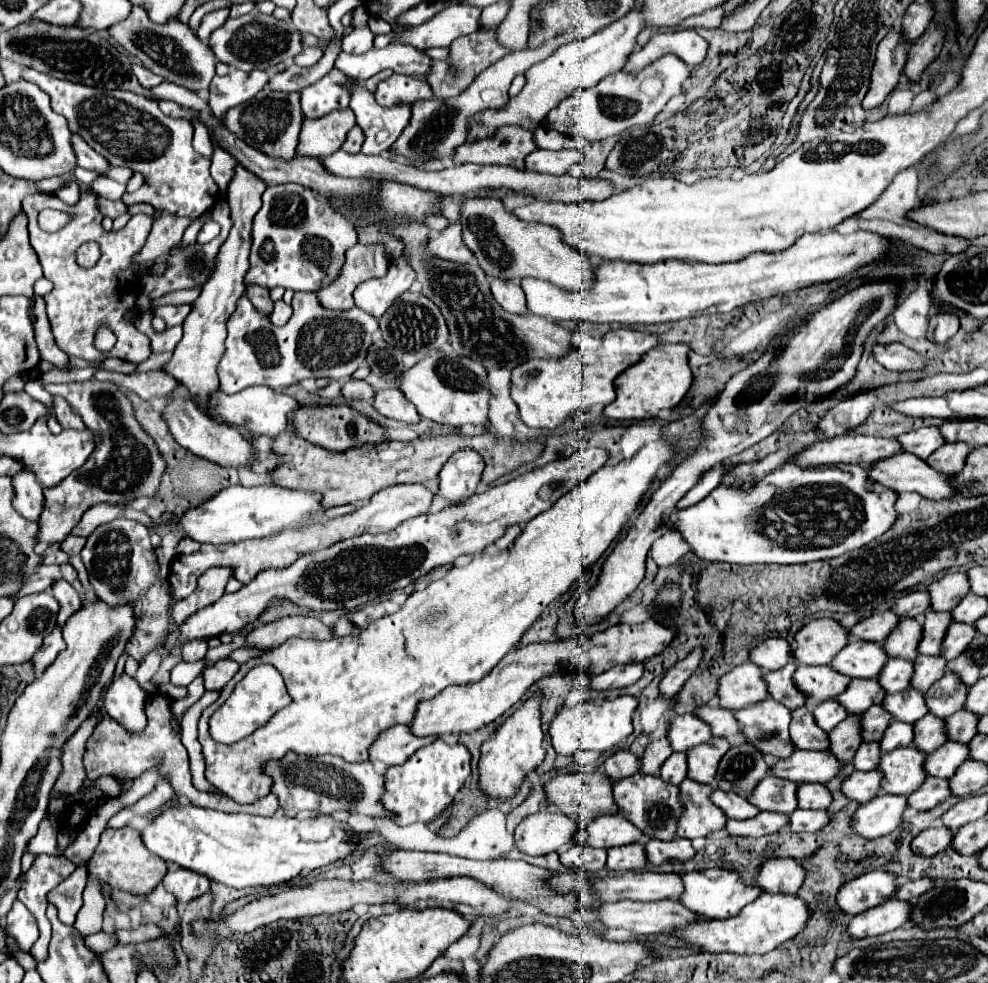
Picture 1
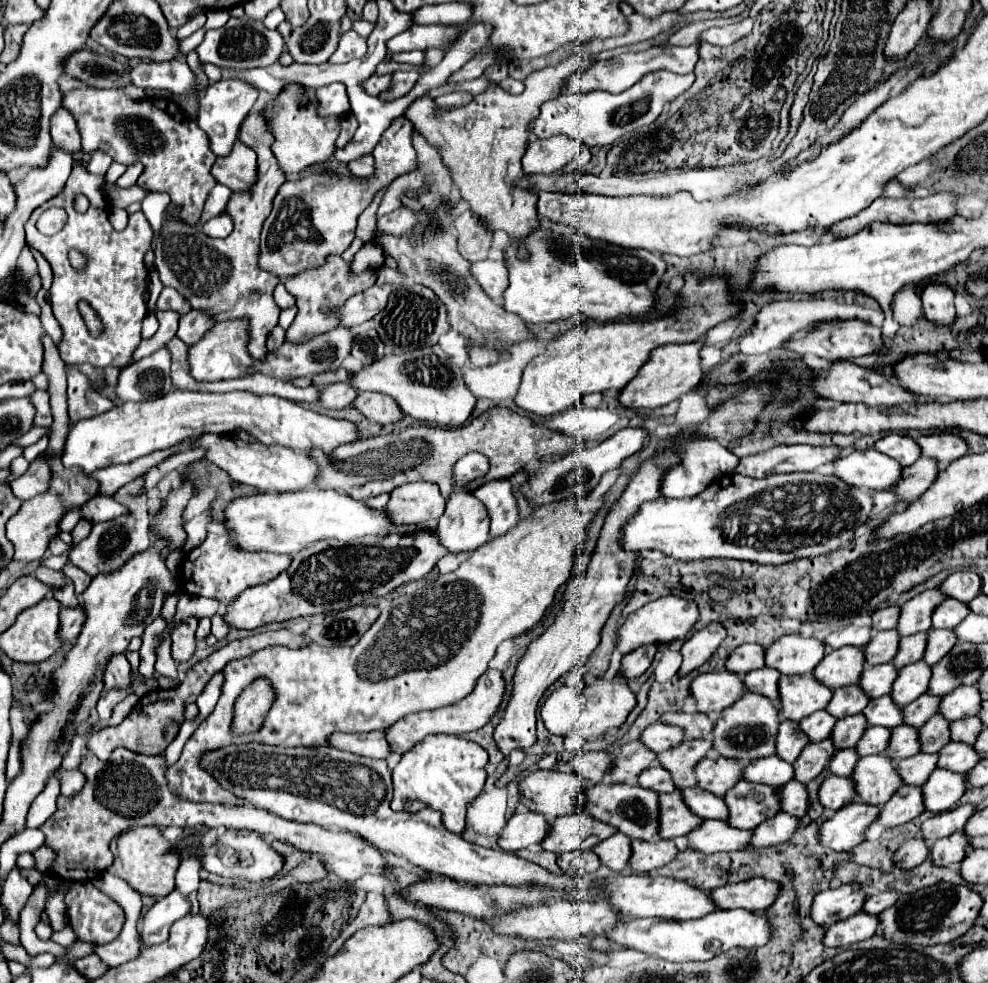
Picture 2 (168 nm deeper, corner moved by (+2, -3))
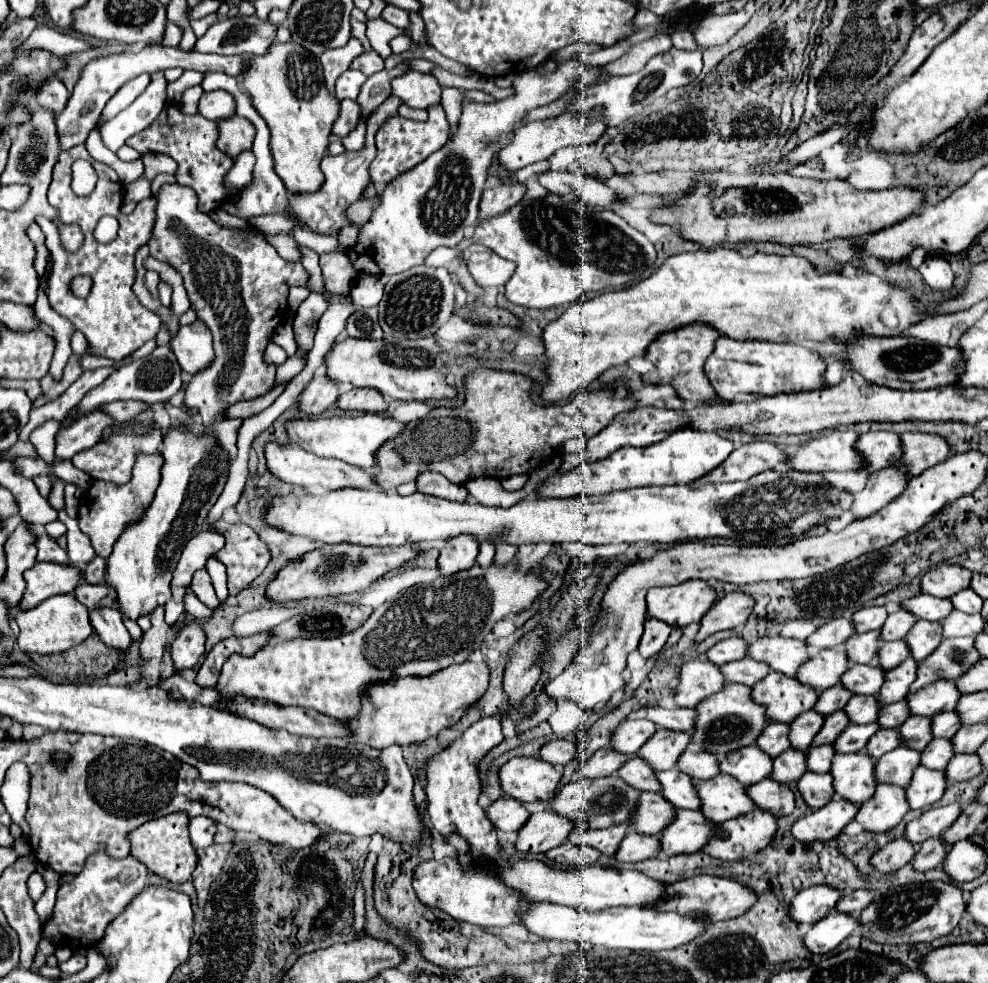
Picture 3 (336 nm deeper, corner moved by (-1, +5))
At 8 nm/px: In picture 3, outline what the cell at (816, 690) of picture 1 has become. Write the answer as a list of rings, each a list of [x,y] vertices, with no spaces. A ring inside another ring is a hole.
[[[771,670],[767,678],[753,686],[753,700],[767,708],[767,718],[789,724],[801,712],[807,712],[817,704],[819,692],[795,678]]]

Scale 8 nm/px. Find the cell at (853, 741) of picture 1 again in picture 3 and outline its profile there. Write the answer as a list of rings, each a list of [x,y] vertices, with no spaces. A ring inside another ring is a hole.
[[[789,748],[787,752],[783,752],[781,756],[775,758],[773,762],[773,780],[777,782],[795,782],[801,778],[801,774],[805,774],[805,752],[797,752],[795,748]]]

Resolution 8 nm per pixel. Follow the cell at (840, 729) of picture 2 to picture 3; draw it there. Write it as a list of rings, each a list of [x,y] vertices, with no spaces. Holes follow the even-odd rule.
[[[833,712],[829,716],[825,716],[825,724],[821,728],[821,732],[815,736],[813,746],[821,746],[821,744],[831,744],[833,740],[837,740],[837,736],[847,728],[849,720],[845,716],[845,712]]]

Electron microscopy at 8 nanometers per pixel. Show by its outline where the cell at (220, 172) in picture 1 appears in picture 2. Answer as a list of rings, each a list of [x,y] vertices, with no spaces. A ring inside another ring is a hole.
[[[220,80],[206,88],[206,92],[202,94],[202,98],[198,102],[198,120],[196,122],[210,136],[212,152],[216,156],[226,156],[226,152],[230,152],[232,144],[238,138],[240,124],[250,114],[256,98],[258,98],[258,92],[254,92],[254,88],[250,88],[250,84],[242,84],[242,80]]]

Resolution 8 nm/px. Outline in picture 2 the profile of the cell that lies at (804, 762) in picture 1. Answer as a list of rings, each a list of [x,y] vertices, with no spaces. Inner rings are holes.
[[[778,756],[758,758],[744,766],[742,778],[756,784],[764,784],[762,780],[766,780],[768,786],[782,786],[786,780],[792,780],[792,764],[786,764]]]

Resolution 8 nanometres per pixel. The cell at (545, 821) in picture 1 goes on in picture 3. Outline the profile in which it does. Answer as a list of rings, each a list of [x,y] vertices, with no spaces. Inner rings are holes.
[[[503,796],[489,806],[487,816],[497,830],[519,832],[521,824],[529,820],[529,810],[523,806],[523,802],[513,800],[511,796]]]

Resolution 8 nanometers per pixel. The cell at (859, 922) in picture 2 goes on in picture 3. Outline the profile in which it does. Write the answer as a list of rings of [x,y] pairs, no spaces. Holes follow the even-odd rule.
[[[829,912],[829,916],[813,924],[813,928],[805,934],[803,940],[813,954],[827,954],[837,948],[859,926],[859,920],[849,914]]]

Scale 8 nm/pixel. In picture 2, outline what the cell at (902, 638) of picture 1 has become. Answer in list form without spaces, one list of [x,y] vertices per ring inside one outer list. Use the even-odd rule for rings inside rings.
[[[896,630],[886,632],[874,632],[870,642],[864,646],[864,658],[868,664],[886,664],[894,658],[894,652],[898,652],[900,636]]]

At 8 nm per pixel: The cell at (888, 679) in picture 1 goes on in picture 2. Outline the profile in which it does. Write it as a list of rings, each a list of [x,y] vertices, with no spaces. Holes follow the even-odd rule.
[[[892,664],[864,668],[858,686],[866,692],[866,696],[880,698],[884,694],[890,694],[890,688],[892,688],[896,676],[898,676],[898,670]]]

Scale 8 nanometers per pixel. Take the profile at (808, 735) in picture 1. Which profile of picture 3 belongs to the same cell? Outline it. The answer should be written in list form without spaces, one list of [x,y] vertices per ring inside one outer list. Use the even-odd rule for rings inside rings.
[[[769,722],[763,734],[757,740],[757,746],[765,750],[769,756],[779,756],[781,752],[789,750],[789,724]]]

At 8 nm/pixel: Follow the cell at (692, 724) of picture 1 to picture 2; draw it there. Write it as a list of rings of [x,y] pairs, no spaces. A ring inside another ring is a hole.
[[[662,722],[650,724],[640,736],[640,742],[646,748],[650,748],[652,752],[664,752],[666,748],[672,748],[674,744],[680,744],[682,740],[684,740],[684,736],[682,736],[680,728],[674,728],[670,724],[662,724]]]

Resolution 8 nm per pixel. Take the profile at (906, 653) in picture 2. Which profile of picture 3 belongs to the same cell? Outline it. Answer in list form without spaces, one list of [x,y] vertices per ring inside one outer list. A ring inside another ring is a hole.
[[[897,640],[897,642],[881,642],[879,648],[879,666],[885,670],[891,670],[895,666],[899,666],[905,658],[909,658],[909,646],[905,644],[905,640]]]

